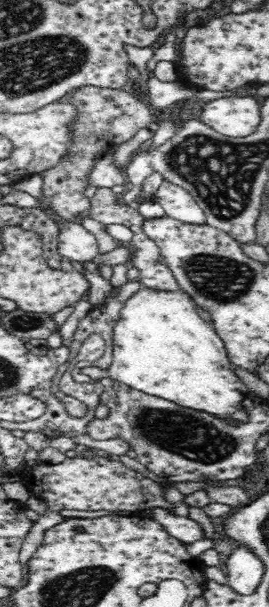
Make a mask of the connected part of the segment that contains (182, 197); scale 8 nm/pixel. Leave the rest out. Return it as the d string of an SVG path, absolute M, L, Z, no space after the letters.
M163 179L152 199L162 205L169 217L181 223L203 225L207 221L195 198L180 185Z

